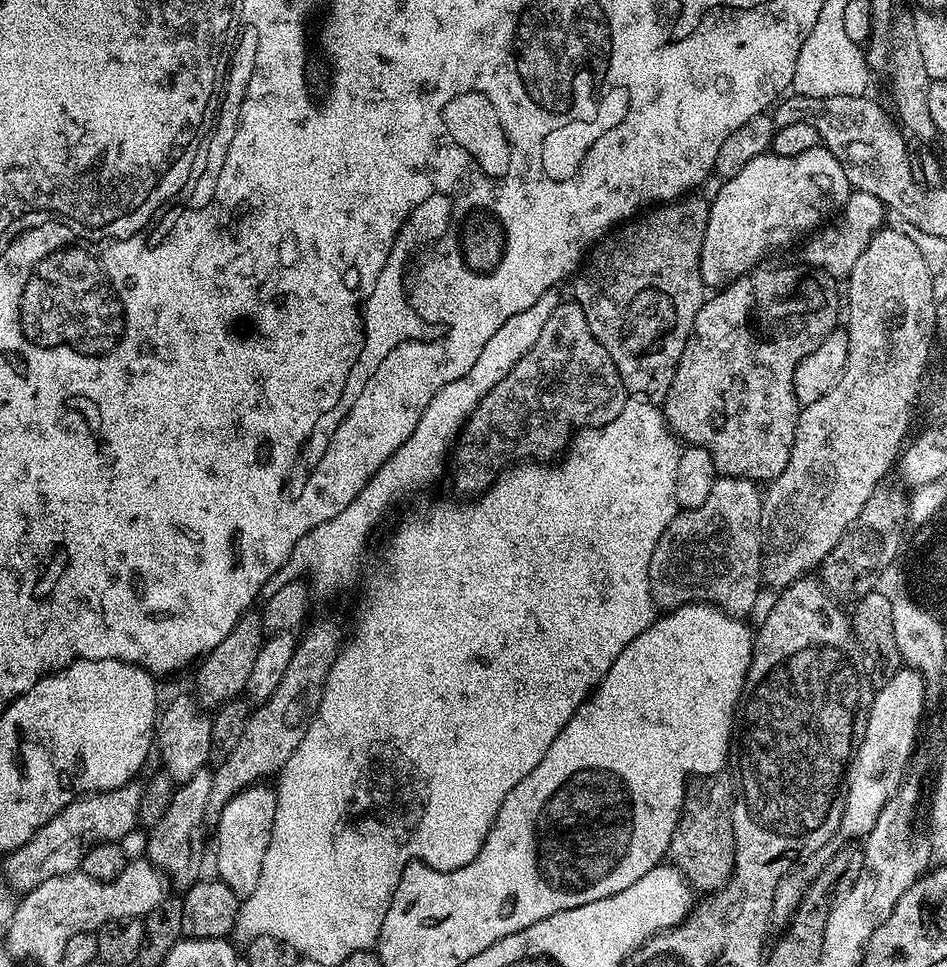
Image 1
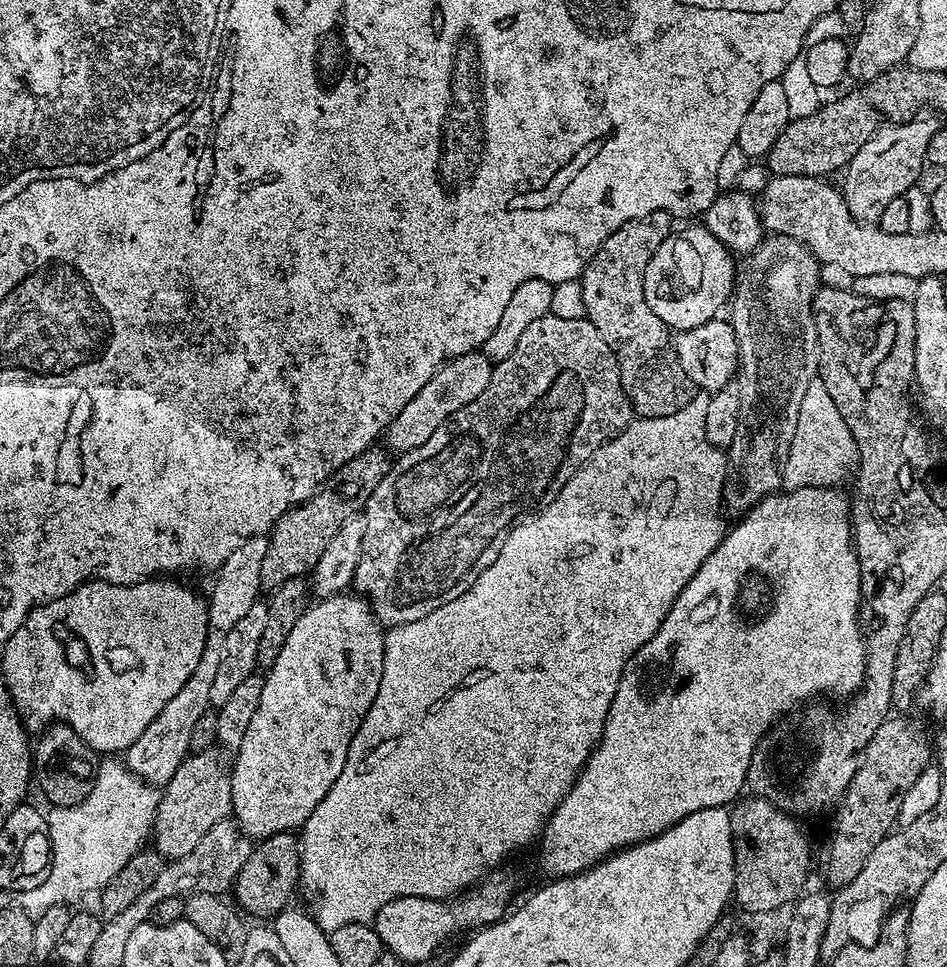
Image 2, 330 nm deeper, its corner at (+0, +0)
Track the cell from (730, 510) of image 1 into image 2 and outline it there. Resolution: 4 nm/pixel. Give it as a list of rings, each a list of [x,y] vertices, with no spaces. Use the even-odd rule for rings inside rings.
[[[775,234],[761,239],[754,259],[756,261],[749,266],[748,273],[739,277],[738,287],[730,301],[730,323],[736,335],[740,355],[740,409],[738,431],[734,433],[734,442],[726,449],[726,479],[722,500],[727,511],[729,508],[730,511],[736,512],[735,514],[749,512],[758,502],[773,495],[781,487],[782,465],[788,458],[788,450],[796,433],[802,398],[810,382],[818,376],[816,319],[812,313],[812,297],[822,284],[820,261],[808,249],[808,245],[789,236]]]

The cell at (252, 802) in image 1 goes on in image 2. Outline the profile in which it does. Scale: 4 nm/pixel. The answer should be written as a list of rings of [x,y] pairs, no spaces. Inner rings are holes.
[[[356,594],[348,595],[330,596],[305,608],[264,676],[258,710],[254,710],[250,726],[246,726],[246,738],[242,738],[242,746],[234,754],[236,765],[230,768],[231,815],[245,837],[292,832],[306,823],[310,814],[314,814],[314,806],[326,798],[326,790],[330,790],[342,766],[346,766],[348,742],[354,738],[356,726],[363,722],[378,694],[386,632],[367,600]]]

